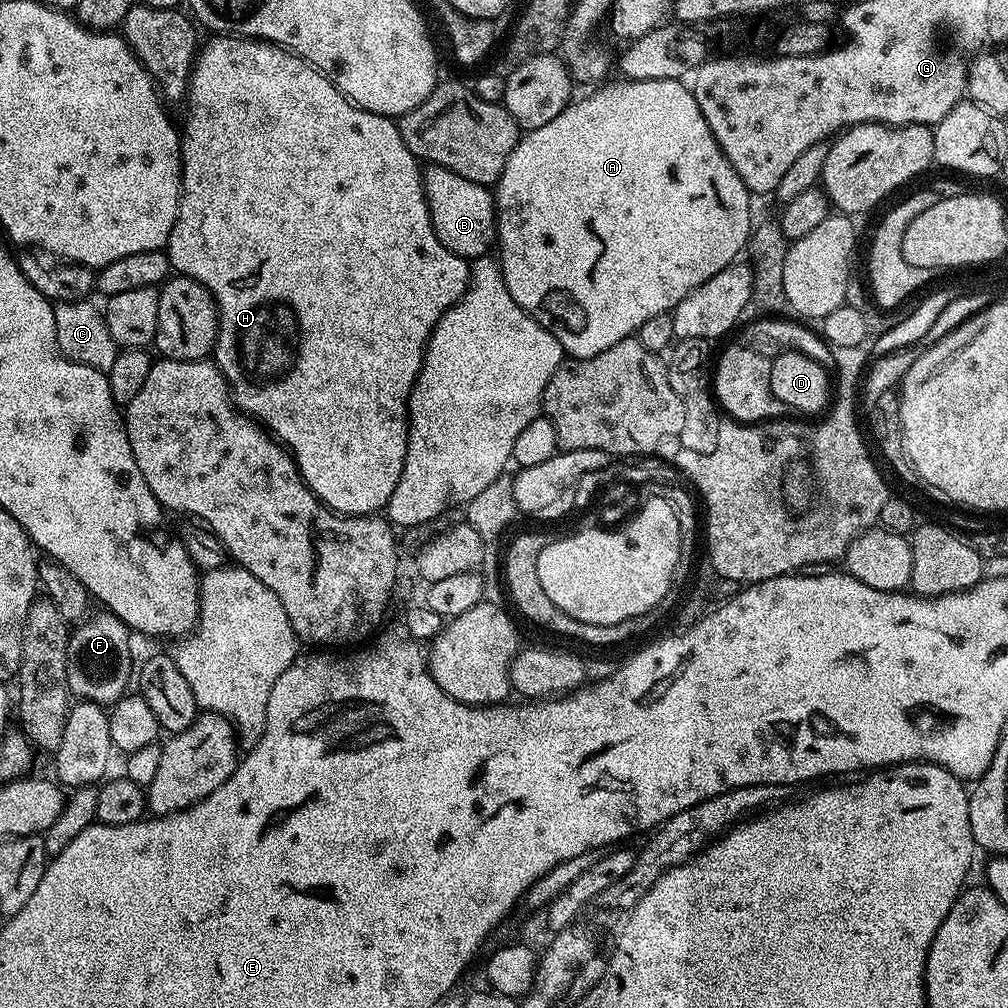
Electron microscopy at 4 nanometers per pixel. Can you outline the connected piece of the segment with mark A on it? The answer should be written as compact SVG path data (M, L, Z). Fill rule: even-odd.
M616 78L613 84L608 83L603 83L600 86L602 88L597 87L595 90L592 90L597 90L597 92L592 92L589 96L582 97L581 100L579 98L573 99L564 107L562 114L558 114L558 118L553 118L551 122L546 122L546 126L538 126L538 130L534 130L533 132L524 132L520 137L520 141L514 146L510 158L506 158L506 166L502 170L502 174L496 179L494 185L494 199L496 201L496 244L498 245L498 252L500 248L498 259L500 261L502 274L506 278L506 290L510 290L510 298L514 298L514 302L518 302L518 306L522 306L524 312L527 312L529 316L533 316L546 330L550 330L550 334L554 334L554 338L558 338L558 342L564 347L564 351L569 357L578 360L594 358L598 354L602 354L602 350L610 350L610 346L635 337L640 331L642 322L646 322L648 319L654 318L663 312L671 313L672 309L678 306L678 302L682 302L682 298L686 298L686 294L690 294L695 288L702 286L702 282L714 278L714 274L718 274L732 264L737 263L739 256L736 255L739 252L743 253L747 249L754 227L754 219L752 220L753 197L750 195L747 186L742 182L742 178L738 178L738 170L734 170L734 166L730 166L726 154L722 154L722 150L718 146L718 142L714 138L714 134L710 130L706 118L702 118L702 110L694 98L691 87L683 79L626 80Z

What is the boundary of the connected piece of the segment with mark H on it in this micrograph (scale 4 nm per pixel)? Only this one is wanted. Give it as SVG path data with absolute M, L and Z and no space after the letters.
M216 34L211 37L208 45L199 49L196 63L192 65L192 77L188 80L188 117L182 124L180 138L180 209L174 222L174 230L170 230L167 254L168 263L179 275L188 276L191 280L197 280L208 293L216 299L216 313L220 315L220 329L216 335L216 347L214 349L214 363L224 375L224 381L228 383L230 399L246 416L251 416L257 424L263 426L271 434L273 439L279 440L289 452L292 453L292 461L296 463L296 469L304 480L304 485L312 492L312 495L325 504L331 512L337 512L340 516L371 516L387 509L390 502L390 494L394 494L394 486L398 486L398 478L402 474L402 466L406 462L406 446L408 445L408 399L412 393L412 387L416 385L416 379L420 373L420 367L424 361L424 347L428 345L430 334L434 326L462 298L462 294L468 289L469 261L463 256L454 254L442 246L442 242L436 237L436 231L430 218L428 199L424 193L424 178L422 175L421 161L417 160L402 142L399 123L393 117L374 114L362 110L351 100L347 100L335 86L328 81L324 73L319 72L313 64L307 64L300 56L295 56L279 44L270 44L267 40L250 40L247 36L226 36Z

